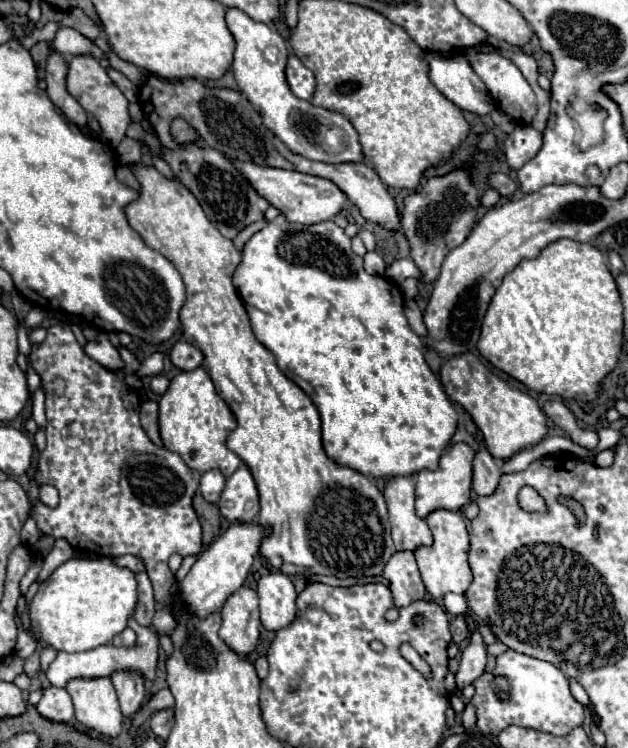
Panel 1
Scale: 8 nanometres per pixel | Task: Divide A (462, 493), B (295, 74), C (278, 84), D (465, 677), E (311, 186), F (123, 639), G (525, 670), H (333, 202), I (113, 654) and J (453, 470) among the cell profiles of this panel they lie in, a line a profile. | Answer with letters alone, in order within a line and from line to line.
A J
B
C
D
E H
F
G
I

